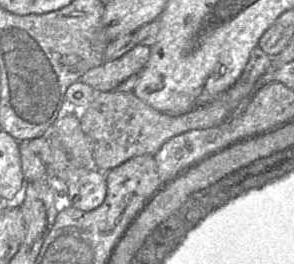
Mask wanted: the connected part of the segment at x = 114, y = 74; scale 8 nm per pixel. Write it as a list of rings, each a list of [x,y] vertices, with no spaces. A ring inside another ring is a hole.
[[[136,45],[117,60],[104,62],[85,73],[81,81],[92,86],[96,92],[113,91],[129,76],[140,72],[150,57],[150,47]]]

